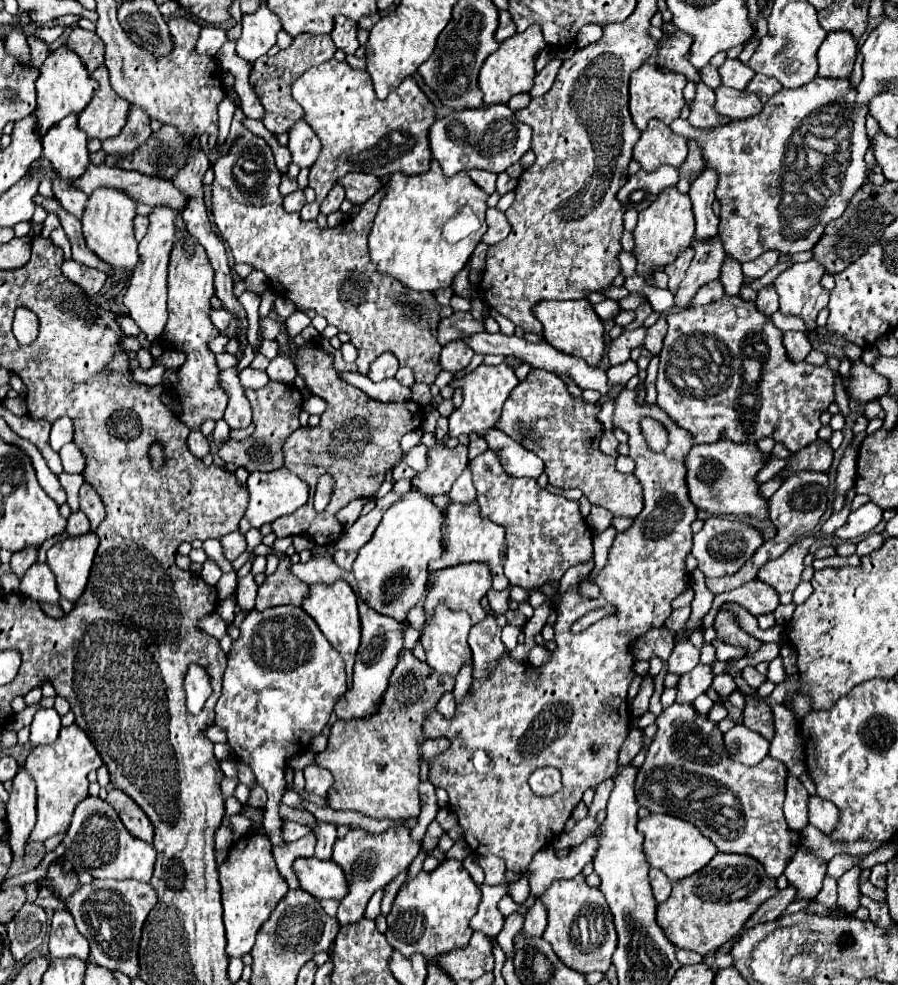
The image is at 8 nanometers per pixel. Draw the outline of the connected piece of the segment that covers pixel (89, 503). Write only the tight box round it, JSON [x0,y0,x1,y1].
[80,482,104,530]

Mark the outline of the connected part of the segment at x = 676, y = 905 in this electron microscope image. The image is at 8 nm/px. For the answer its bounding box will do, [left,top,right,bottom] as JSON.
[656,854,776,956]

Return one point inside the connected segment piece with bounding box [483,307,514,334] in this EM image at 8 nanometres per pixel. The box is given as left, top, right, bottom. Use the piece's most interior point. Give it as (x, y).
(506, 327)

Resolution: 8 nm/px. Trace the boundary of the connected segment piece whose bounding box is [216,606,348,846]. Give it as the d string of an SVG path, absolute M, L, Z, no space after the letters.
M278 606L268 608L266 612L252 610L240 624L240 638L232 644L228 668L224 672L224 690L216 704L216 724L228 734L232 752L252 768L256 782L268 794L262 828L270 834L270 842L274 846L284 844L280 834L282 818L278 814L278 806L286 790L286 762L292 754L306 750L310 740L322 732L322 728L328 724L330 714L334 712L334 700L338 700L338 696L342 696L346 688L348 684L344 660L302 608Z

